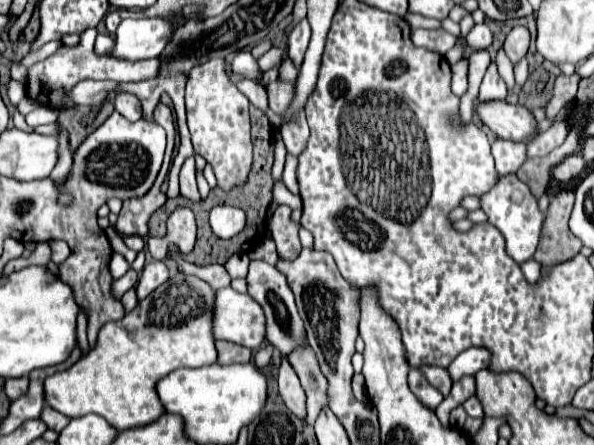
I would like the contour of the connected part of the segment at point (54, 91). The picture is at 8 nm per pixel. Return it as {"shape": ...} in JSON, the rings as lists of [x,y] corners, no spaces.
{"shape":[[[96,29],[84,31],[80,35],[80,45],[78,47],[62,47],[54,55],[50,55],[46,61],[40,61],[28,69],[28,95],[36,101],[40,101],[46,107],[60,107],[66,91],[74,87],[82,79],[110,79],[117,82],[138,82],[148,77],[154,77],[158,73],[158,59],[146,59],[146,61],[120,61],[120,59],[110,59],[96,55],[94,49],[94,39],[96,39]]]}

